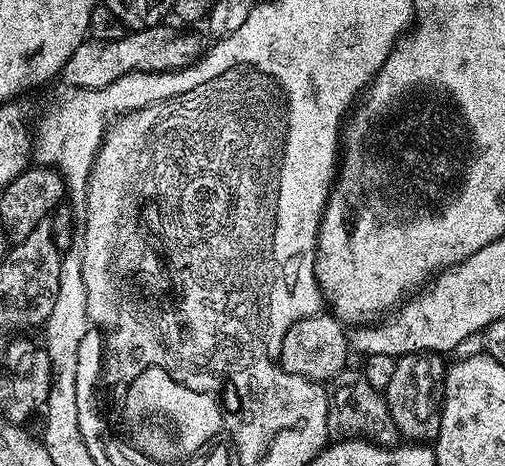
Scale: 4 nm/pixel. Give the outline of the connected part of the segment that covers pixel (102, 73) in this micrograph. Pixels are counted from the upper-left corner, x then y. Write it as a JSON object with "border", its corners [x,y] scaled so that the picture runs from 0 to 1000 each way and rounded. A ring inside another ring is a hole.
{"border":[[[325,54],[301,64],[265,64],[250,71],[250,82],[232,82],[226,90],[182,90],[170,86],[133,129],[125,170],[137,189],[154,193],[194,193],[236,163],[251,163],[261,150],[275,155],[323,155],[325,150],[364,150],[382,139],[394,122],[390,82],[382,73],[341,73]]]}

